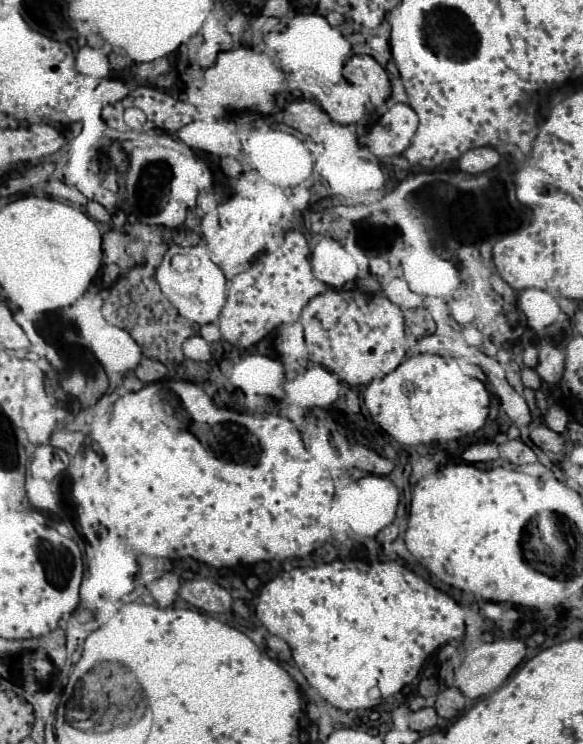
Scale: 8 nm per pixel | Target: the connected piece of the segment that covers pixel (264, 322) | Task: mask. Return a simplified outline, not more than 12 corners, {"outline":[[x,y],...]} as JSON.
{"outline":[[305,237],[233,277],[221,335],[249,349],[329,287]]}

